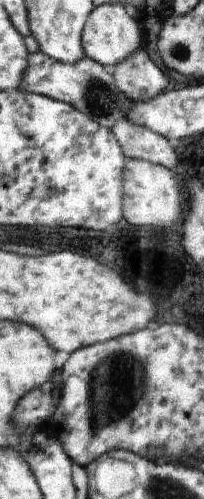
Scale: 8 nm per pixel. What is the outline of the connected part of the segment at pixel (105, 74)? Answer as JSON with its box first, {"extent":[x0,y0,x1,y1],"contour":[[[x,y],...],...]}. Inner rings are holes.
{"extent":[21,50,134,129],"contour":[[[39,50],[29,54],[29,68],[22,75],[21,88],[25,92],[70,103],[94,122],[111,129],[118,120],[127,118],[134,103],[129,95],[117,86],[113,70],[114,66],[102,65],[86,56],[74,64],[58,62]]]}

